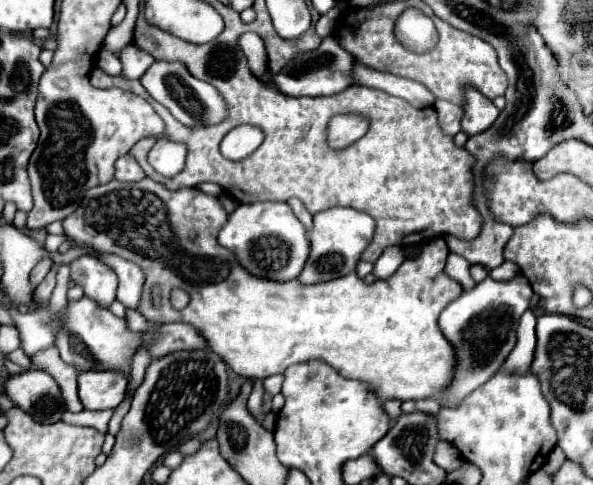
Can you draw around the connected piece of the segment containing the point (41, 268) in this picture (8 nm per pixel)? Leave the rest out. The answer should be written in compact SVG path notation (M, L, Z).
M44 256L40 262L36 262L36 266L34 266L32 274L30 274L30 280L32 280L32 284L34 284L34 286L38 286L38 284L42 282L42 278L48 274L50 266L52 266L50 256Z

